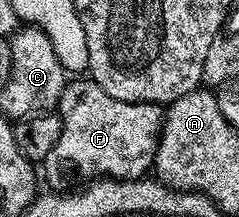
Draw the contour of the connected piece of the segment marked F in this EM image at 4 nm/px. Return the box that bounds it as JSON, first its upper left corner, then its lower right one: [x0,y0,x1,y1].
[43,79,165,191]

